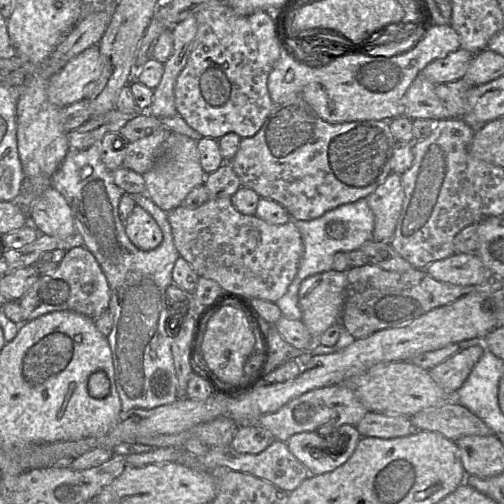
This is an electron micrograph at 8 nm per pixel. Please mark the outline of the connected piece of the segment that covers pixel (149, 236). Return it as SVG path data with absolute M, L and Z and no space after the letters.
M136 205L126 220L125 231L130 241L142 251L152 251L163 241L163 233L155 219Z

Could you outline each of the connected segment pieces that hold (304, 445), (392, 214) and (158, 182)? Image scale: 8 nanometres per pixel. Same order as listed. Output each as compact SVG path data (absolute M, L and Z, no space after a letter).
M344 424L332 433L301 432L286 442L289 451L306 467L309 475L330 473L345 464L361 436L356 427Z
M391 173L365 199L375 219L373 240L377 242L390 242L394 235L404 202L401 175Z
M171 132L164 143L160 159L143 177L147 196L161 210L169 212L181 206L192 189L204 184L207 175L200 163L197 141L186 135Z

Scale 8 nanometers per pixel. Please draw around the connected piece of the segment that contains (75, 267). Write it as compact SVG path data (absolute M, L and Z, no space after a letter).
M76 245L65 252L53 274L40 276L19 300L19 305L25 321L56 311L73 311L95 320L108 310L110 299L110 287L97 259L86 247Z

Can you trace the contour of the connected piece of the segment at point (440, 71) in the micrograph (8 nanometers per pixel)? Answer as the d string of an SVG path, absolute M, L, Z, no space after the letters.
M460 48L446 58L434 60L422 70L421 74L435 85L461 80L474 55Z

